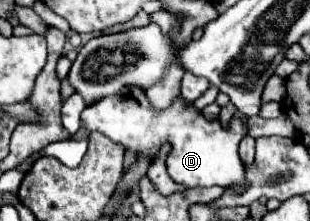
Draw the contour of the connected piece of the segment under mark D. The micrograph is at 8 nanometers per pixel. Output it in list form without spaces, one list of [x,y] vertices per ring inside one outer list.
[[[126,85],[116,95],[104,97],[98,103],[94,103],[82,111],[80,123],[86,129],[82,139],[51,143],[37,155],[26,158],[16,169],[26,173],[31,165],[43,156],[58,157],[64,165],[74,167],[81,163],[87,151],[90,133],[98,131],[98,133],[106,135],[108,139],[112,139],[114,143],[122,145],[126,151],[132,151],[134,155],[142,155],[150,163],[158,157],[160,145],[170,143],[172,151],[166,157],[166,171],[174,183],[182,183],[186,187],[218,185],[222,189],[232,189],[238,195],[244,189],[248,189],[248,185],[250,185],[246,181],[244,163],[238,155],[238,145],[246,135],[246,121],[248,121],[248,117],[244,113],[236,111],[232,115],[232,119],[228,121],[228,127],[222,127],[222,123],[218,119],[208,121],[200,109],[192,107],[182,97],[176,97],[168,109],[156,111],[150,105],[146,91],[142,87]]]

